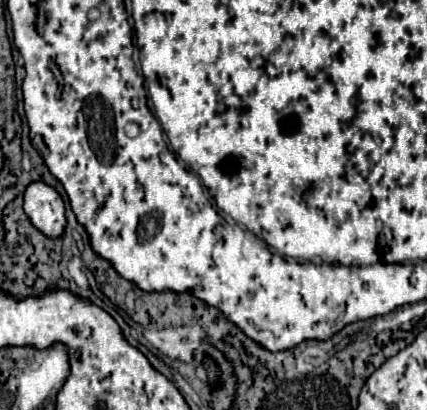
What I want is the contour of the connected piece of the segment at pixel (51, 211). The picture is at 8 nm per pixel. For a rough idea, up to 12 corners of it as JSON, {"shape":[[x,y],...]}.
{"shape":[[45,182],[25,188],[23,210],[47,238],[67,226],[63,198]]}

